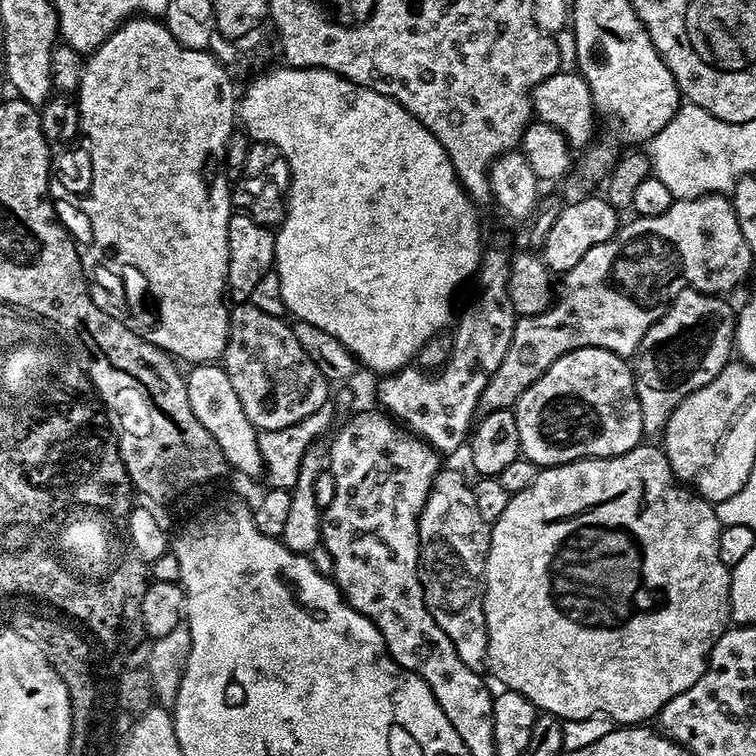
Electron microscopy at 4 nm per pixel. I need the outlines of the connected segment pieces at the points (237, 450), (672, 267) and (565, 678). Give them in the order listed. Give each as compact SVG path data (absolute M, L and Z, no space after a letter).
M219 363L197 364L189 367L184 385L190 398L190 410L194 410L194 418L210 430L210 438L218 442L218 450L226 458L229 469L233 473L241 472L244 476L261 475L264 472L264 459L260 449L258 430L246 418L246 410L242 410L242 402L230 386L230 378Z
M727 195L673 200L670 210L657 216L636 216L627 224L628 221L617 228L606 242L593 246L578 266L563 273L565 296L560 301L557 299L537 316L517 319L514 338L510 338L510 350L506 350L502 366L498 366L486 390L482 390L480 395L481 413L512 408L520 395L530 390L530 386L534 386L534 382L538 382L538 378L542 378L542 374L546 374L558 358L579 348L605 348L625 358L635 356L646 330L662 318L673 298L683 288L690 287L709 294L728 294L735 284L743 282L744 275L752 268L754 253L750 246L746 246L746 238L742 238L742 226L738 226L736 211L732 209L731 199Z
M641 442L621 456L575 460L569 464L556 464L553 468L541 467L538 478L534 478L534 482L530 482L530 486L526 486L526 490L513 492L509 495L506 502L506 510L502 513L502 518L498 518L495 524L491 525L490 550L484 563L484 613L486 614L486 634L488 635L487 671L489 673L492 672L493 678L507 691L522 694L522 698L529 700L541 713L556 716L562 722L569 722L568 720L588 720L591 716L609 716L610 719L616 720L612 722L620 726L640 726L645 722L651 721L648 720L651 716L652 719L659 717L664 704L670 702L670 698L690 690L690 686L694 686L694 682L698 682L698 678L702 678L702 674L708 669L708 656L712 652L714 642L718 642L718 638L730 627L730 621L732 620L732 607L730 606L730 582L732 581L732 574L730 569L722 562L722 558L718 558L718 538L720 537L722 526L716 517L715 507L705 500L703 496L697 496L695 492L681 484L672 472L670 462L664 457L663 447L656 445L655 448L652 444L655 443Z

